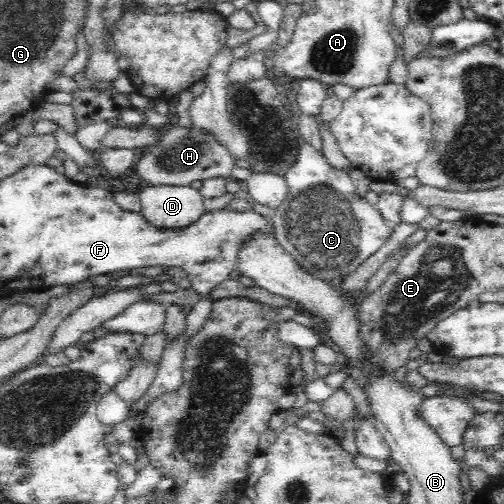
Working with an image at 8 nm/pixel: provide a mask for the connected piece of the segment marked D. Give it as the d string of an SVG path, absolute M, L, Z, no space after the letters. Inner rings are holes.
M150 186L136 194L141 203L140 215L153 228L161 231L182 231L192 227L206 213L199 191L187 186Z

